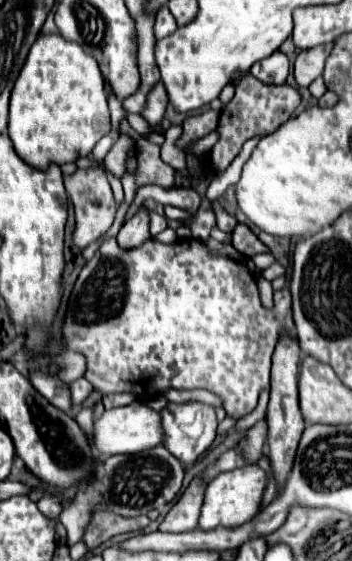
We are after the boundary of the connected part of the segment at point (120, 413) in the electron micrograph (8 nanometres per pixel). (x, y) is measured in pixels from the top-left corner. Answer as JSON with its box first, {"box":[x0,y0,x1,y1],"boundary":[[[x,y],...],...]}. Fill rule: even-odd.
{"box":[94,401,164,457],"boundary":[[[134,401],[126,407],[104,411],[104,415],[94,421],[94,441],[96,441],[96,449],[104,457],[120,455],[120,453],[130,455],[130,453],[140,453],[150,447],[162,445],[164,443],[164,429],[162,429],[158,411],[150,409],[148,405],[144,405],[140,401]]]}

